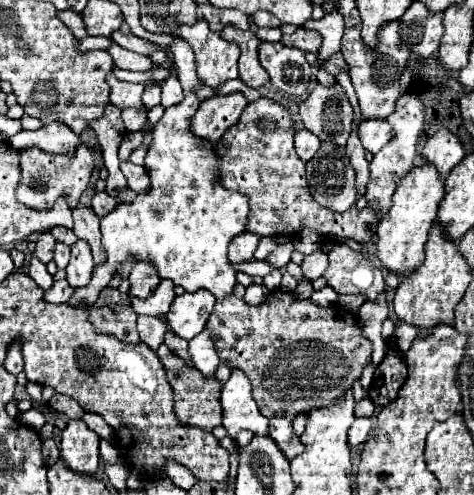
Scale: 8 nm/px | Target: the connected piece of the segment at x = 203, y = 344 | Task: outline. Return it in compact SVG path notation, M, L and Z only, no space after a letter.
M204 328L194 340L188 342L190 344L190 358L192 364L204 374L204 376L212 376L218 368L218 352L214 346L214 340L210 340L210 332Z

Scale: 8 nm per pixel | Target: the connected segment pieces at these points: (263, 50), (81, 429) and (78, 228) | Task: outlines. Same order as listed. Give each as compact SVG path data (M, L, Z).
M262 42L262 46L258 48L258 56L260 56L260 64L264 66L264 70L270 74L270 84L286 94L304 94L312 76L312 68L304 58L304 52L300 48L292 48L292 46L284 46L282 42Z
M68 420L68 426L62 434L60 458L64 458L66 466L76 472L94 474L100 462L100 436L86 426L84 420Z
M76 204L72 216L74 216L74 234L78 238L86 238L86 242L90 242L96 264L102 262L102 246L100 246L100 230L98 230L100 218L94 214L92 208L86 208L84 204Z

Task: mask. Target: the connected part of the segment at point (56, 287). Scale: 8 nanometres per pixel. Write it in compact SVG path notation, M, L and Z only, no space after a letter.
M58 280L58 282L52 284L50 290L46 290L44 300L46 300L46 302L52 302L52 304L64 304L64 302L68 302L68 298L74 294L74 290L76 290L74 286L66 284L64 280Z

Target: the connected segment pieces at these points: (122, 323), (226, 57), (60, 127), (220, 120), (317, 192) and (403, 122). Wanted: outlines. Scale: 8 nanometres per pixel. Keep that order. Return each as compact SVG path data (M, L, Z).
M106 286L92 306L90 320L106 334L114 334L122 342L140 342L136 332L136 312L130 306L130 296L118 288Z
M196 20L192 26L182 24L178 36L186 38L196 54L196 66L202 82L210 88L218 88L230 78L238 78L238 56L240 48L234 42L224 40L212 32L206 20Z
M52 122L42 126L40 130L22 130L14 138L10 138L10 146L26 150L36 146L48 154L74 154L80 138L62 122Z
M242 92L212 96L204 100L192 118L194 134L216 144L222 138L222 134L238 122L246 104L248 104L248 98Z
M314 156L306 162L308 190L316 202L334 212L344 212L354 206L356 192L356 172L350 166L350 158L336 156Z
M404 92L396 100L396 110L386 118L388 124L394 128L394 138L378 152L374 154L370 162L370 182L366 196L368 200L378 200L380 202L380 216L386 214L386 208L390 208L390 200L396 188L396 178L402 178L406 170L410 170L410 164L414 164L414 158L418 154L418 138L424 132L424 118L426 118L426 108L424 102L418 98L414 92Z

